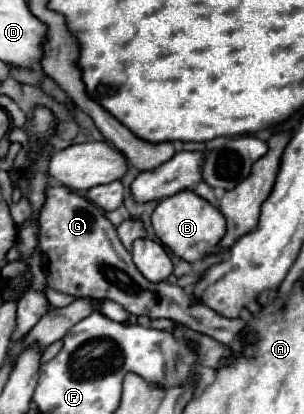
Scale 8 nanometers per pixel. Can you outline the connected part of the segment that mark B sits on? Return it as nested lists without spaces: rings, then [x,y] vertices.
[[[182,190],[170,198],[160,200],[158,208],[152,214],[152,226],[158,240],[164,242],[166,248],[170,248],[178,258],[186,262],[202,258],[208,248],[214,248],[226,234],[226,220],[220,210],[196,196],[192,190]]]

